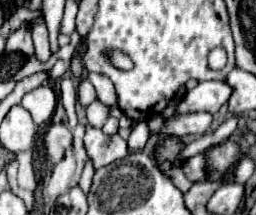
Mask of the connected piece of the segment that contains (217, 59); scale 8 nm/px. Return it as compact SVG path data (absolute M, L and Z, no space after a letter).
M221 47L214 48L208 55L208 67L213 70L222 69L227 63L227 54Z

